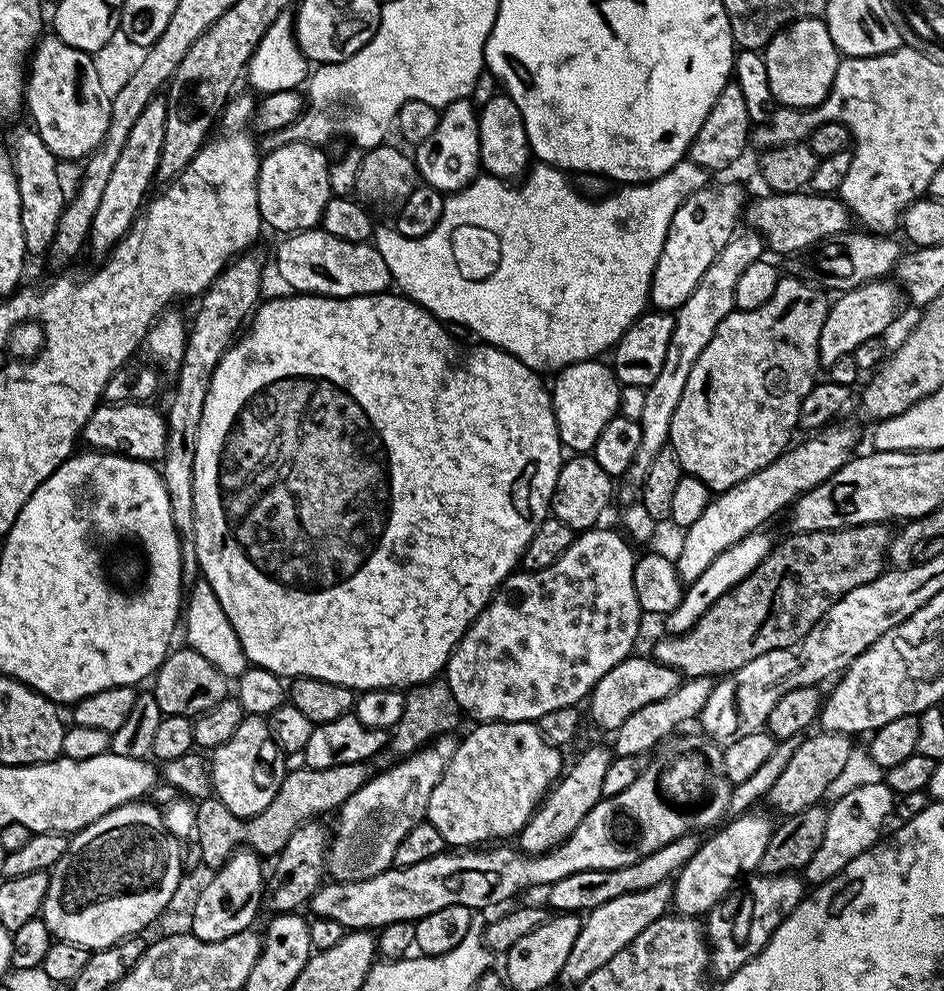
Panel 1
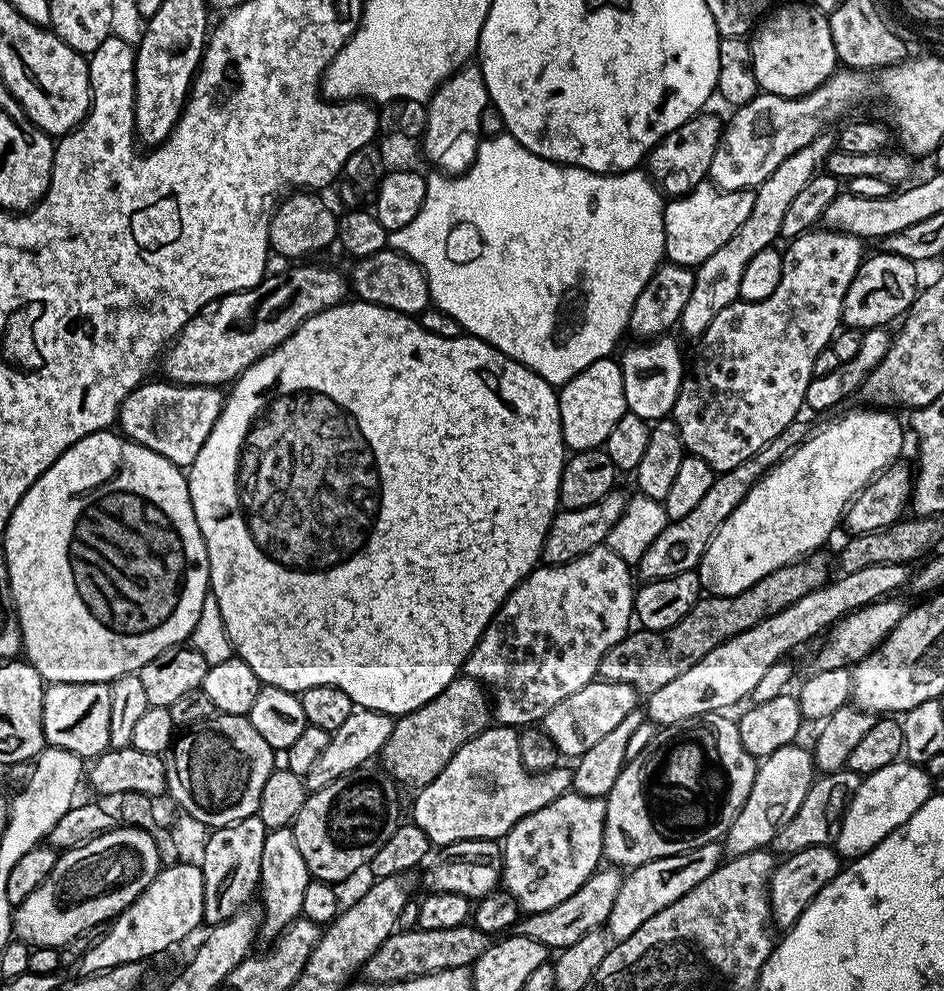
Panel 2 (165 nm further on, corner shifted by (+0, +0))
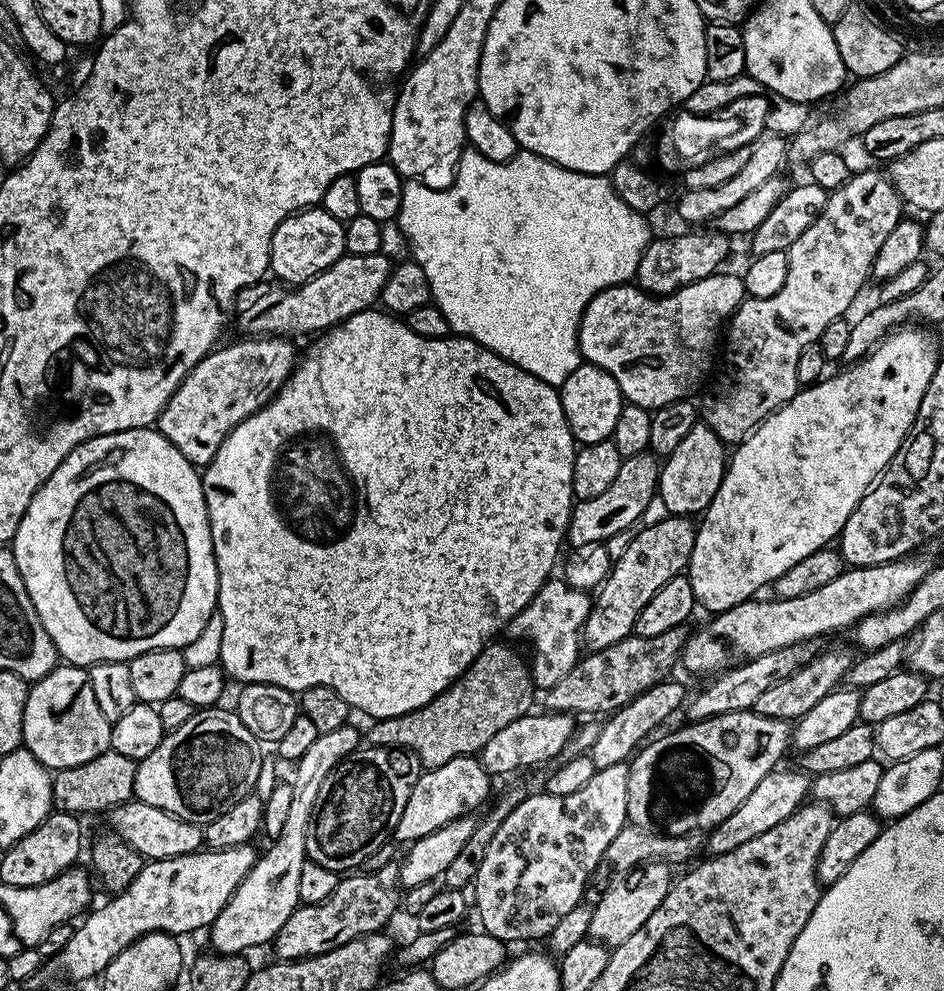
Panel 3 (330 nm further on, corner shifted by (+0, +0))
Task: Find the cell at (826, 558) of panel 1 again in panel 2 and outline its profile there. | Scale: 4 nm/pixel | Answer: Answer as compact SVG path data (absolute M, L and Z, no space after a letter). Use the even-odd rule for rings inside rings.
M817 550L791 564L774 570L754 586L742 590L737 596L705 595L674 626L661 632L632 630L606 654L600 663L599 679L604 682L618 682L647 694L666 686L678 674L690 670L710 650L714 650L723 640L742 634L753 628L759 620L781 612L786 606L798 602L806 594L823 588L830 579L828 560L823 551Z

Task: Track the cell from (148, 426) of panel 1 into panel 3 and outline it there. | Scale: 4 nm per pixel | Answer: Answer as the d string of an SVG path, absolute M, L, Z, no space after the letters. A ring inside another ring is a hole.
M253 336L236 338L233 344L225 348L217 347L192 367L190 374L174 390L170 402L160 411L158 430L172 443L191 464L206 466L218 454L218 446L232 433L234 426L241 424L250 414L268 405L273 394L284 383L294 367L298 352L292 349L293 341L282 336Z

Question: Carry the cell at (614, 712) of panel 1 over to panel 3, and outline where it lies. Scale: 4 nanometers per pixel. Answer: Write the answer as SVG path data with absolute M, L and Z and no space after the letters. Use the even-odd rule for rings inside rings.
M531 712L515 719L486 742L480 761L489 775L508 774L518 768L542 764L563 753L576 729L576 720L567 712Z

